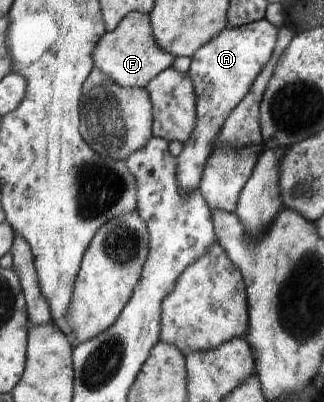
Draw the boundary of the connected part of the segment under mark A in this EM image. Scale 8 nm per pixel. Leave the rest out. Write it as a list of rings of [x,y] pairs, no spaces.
[[[266,18],[242,26],[224,26],[220,34],[200,47],[191,58],[188,76],[194,88],[196,124],[182,143],[182,152],[176,158],[176,182],[180,190],[199,190],[204,166],[217,143],[216,137],[222,130],[226,118],[248,94],[252,82],[270,60],[274,51],[278,28]]]

